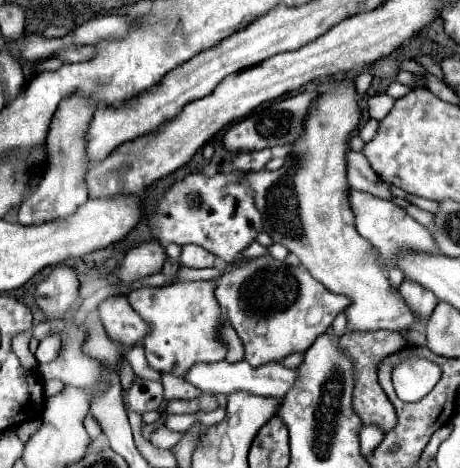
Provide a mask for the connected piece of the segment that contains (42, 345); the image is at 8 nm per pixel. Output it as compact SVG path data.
M55 334L47 336L45 340L41 340L41 342L39 342L39 348L37 348L37 352L35 352L37 362L39 362L39 364L45 364L45 362L55 360L55 358L59 356L59 348L61 348L59 338L57 338Z

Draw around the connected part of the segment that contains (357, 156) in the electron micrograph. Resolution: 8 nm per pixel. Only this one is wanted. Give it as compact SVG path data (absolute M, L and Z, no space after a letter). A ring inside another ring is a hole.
M347 152L347 180L351 188L359 188L361 192L371 192L373 196L379 196L383 200L393 198L387 184L375 174L361 152Z

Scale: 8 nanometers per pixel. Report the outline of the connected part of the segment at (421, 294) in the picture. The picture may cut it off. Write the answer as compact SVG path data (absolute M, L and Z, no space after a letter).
M403 280L399 290L403 302L409 306L409 310L421 320L427 322L429 316L433 314L437 300L435 296L431 296L431 292L427 292L425 288L419 288L419 284L411 284L409 280Z

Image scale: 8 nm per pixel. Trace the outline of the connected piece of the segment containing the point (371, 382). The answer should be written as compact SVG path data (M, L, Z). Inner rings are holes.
M375 330L375 332L345 332L339 340L337 340L337 346L339 350L351 358L353 362L353 376L355 376L355 388L353 388L353 408L355 412L359 414L359 418L363 422L375 422L377 426L383 426L385 432L389 432L393 426L395 426L395 410L393 410L393 404L389 402L387 394L383 392L383 388L379 386L377 382L377 366L379 362L393 354L393 352L399 352L407 346L405 338L399 334L399 332L387 332L387 330Z

